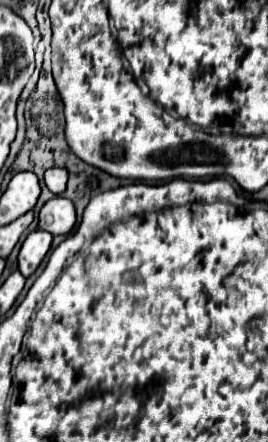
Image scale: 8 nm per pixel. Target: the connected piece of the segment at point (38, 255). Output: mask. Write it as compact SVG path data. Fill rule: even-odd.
M42 229L30 233L24 239L20 255L18 255L18 269L24 277L30 277L38 269L38 265L50 251L50 245L52 245L52 235Z

